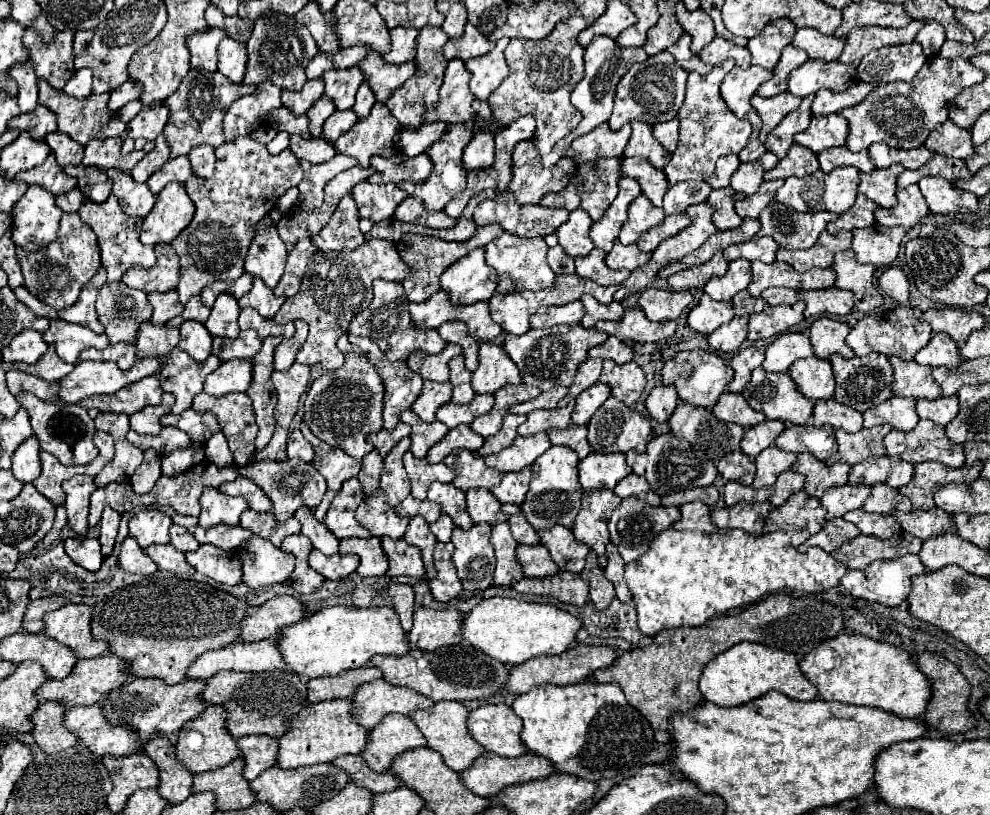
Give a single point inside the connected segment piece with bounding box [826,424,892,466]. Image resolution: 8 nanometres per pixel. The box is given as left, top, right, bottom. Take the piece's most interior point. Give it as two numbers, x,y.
852,448

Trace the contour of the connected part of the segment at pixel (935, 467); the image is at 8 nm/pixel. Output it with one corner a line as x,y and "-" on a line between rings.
920,462
914,464
914,476
912,480
900,488
904,496
912,500
912,506
916,510
930,510
934,508
934,492
948,484
948,482
966,482
972,480
974,468
962,466
962,468
948,468
940,462

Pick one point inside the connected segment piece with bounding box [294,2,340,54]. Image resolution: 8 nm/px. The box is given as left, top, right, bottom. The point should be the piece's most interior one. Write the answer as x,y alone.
322,26

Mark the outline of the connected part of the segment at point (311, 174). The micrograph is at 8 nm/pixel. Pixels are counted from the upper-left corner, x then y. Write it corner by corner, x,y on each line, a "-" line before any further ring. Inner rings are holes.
336,154
332,160
322,164
310,164
300,160
304,170
304,180
300,182
300,198
296,202
298,210
316,210
324,202
324,186
340,172
356,166
356,158

